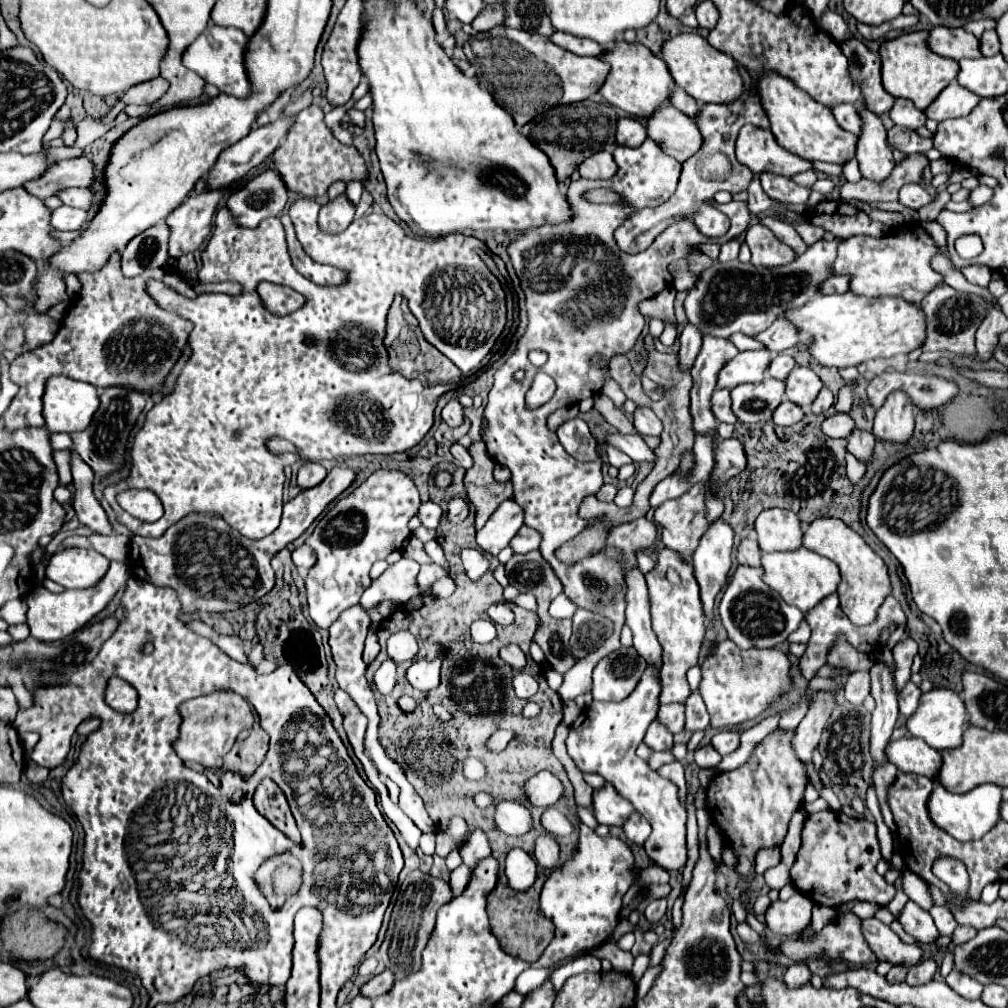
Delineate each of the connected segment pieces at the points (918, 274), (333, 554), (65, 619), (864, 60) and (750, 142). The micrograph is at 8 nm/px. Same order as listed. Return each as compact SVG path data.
M908 223L900 231L892 231L884 237L868 237L856 235L848 237L840 247L836 261L830 265L832 275L848 275L850 291L854 295L864 297L882 297L896 295L910 303L920 303L924 295L928 295L936 285L944 283L944 277L930 267L932 257L940 255L940 247L932 239L932 235L916 225Z
M376 469L360 487L340 495L336 503L320 517L306 543L316 551L316 563L308 571L304 585L308 597L308 613L312 621L328 629L342 611L354 607L364 589L370 587L370 567L378 559L386 559L392 551L400 551L404 539L410 537L408 521L420 507L414 481L392 469Z
M112 561L104 579L96 587L90 587L86 591L64 591L64 593L56 595L56 593L50 593L44 587L36 587L28 595L30 635L40 639L40 641L56 641L56 639L64 639L64 637L76 633L86 623L90 623L100 611L106 609L106 605L112 601L116 591L126 585L128 577L130 577L128 563L126 561Z
M850 37L840 43L844 55L850 57L852 63L852 79L856 79L862 87L864 101L868 103L870 111L878 115L888 113L894 105L894 97L882 87L880 79L880 55L872 53L862 41Z
M744 125L736 139L736 159L746 165L752 173L776 173L782 177L794 177L802 171L812 169L806 159L784 151L768 129L756 129L752 125Z

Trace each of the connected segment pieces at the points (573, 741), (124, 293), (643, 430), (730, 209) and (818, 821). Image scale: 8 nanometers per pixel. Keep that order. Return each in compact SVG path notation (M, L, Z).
M648 665L640 677L636 689L622 701L592 701L586 711L570 725L568 733L568 753L584 773L600 773L616 791L634 803L634 809L652 825L652 835L644 843L647 855L656 865L666 870L679 870L686 865L686 807L680 803L678 787L662 779L652 771L646 761L636 757L636 747L648 725L656 719L660 707L660 673L656 667Z
M114 253L108 263L94 273L80 273L82 291L76 303L68 307L60 329L52 343L26 351L12 361L12 379L20 385L16 399L4 413L4 425L10 431L20 427L44 427L42 395L46 381L52 375L66 375L92 383L94 387L128 387L140 393L162 393L164 379L188 345L190 331L174 331L174 313L160 309L144 291L148 279L160 279L186 297L196 297L194 289L182 281L178 271L150 269L138 277L124 277L120 269L120 253Z
M638 407L634 411L634 427L640 431L640 435L660 435L662 433L662 421L654 415L650 407Z
M730 201L726 205L718 205L718 209L728 215L730 219L730 229L724 237L718 237L716 241L718 243L726 243L734 237L738 237L740 233L744 233L748 229L748 223L750 223L750 211L748 211L748 205L746 203L736 203L736 201Z
M822 811L804 821L802 845L790 867L790 881L816 905L840 907L850 901L870 901L886 907L894 899L896 889L876 873L880 859L882 855L874 823L856 821L840 811Z

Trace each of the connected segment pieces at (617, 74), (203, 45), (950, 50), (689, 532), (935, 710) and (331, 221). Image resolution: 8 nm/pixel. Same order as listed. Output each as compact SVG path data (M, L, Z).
M618 41L602 59L612 67L606 83L600 87L600 95L610 105L642 119L648 119L652 113L668 105L670 95L674 91L674 79L666 63L660 57L656 57L648 47L640 43L630 45L626 41Z
M208 25L208 29L184 51L184 65L192 71L196 71L206 83L216 85L222 93L234 95L240 99L246 99L252 93L252 85L246 73L244 65L244 53L248 47L248 37L240 29L232 27L218 27L218 25Z
M934 27L930 31L928 37L928 45L932 47L932 51L940 53L942 57L952 57L956 61L970 57L970 59L978 59L982 57L980 53L980 41L968 33L966 29L958 27L958 29L950 29L950 27Z
M702 481L678 499L662 503L654 511L654 521L662 527L662 543L666 547L674 547L674 551L680 551L680 555L684 555L684 559L692 561L692 553L698 547L700 537L708 529L704 511L706 505Z
M932 689L920 697L920 707L916 715L908 719L908 731L912 737L924 739L930 747L936 749L954 749L962 745L962 733L966 729L966 707L960 695L952 689Z
M342 195L342 197L326 203L320 209L318 227L324 229L326 233L340 233L352 223L354 213L356 213L356 207L352 207L352 203L346 199L346 195Z

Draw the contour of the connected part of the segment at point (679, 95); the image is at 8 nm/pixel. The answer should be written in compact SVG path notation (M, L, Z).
M676 87L676 95L672 95L672 105L682 113L686 113L688 117L694 117L702 111L702 105L696 99L692 99L686 91L680 91L678 87Z

